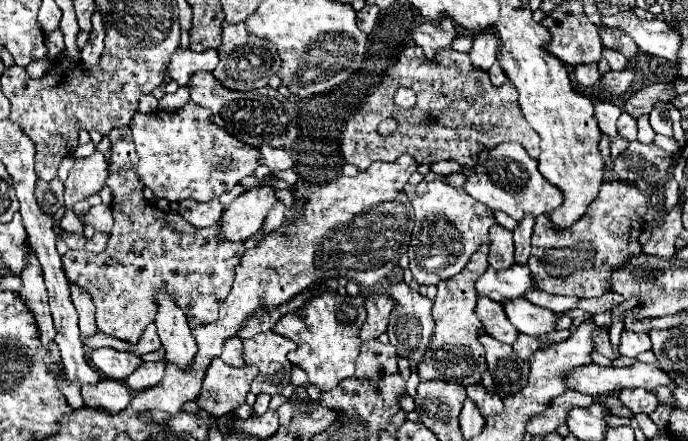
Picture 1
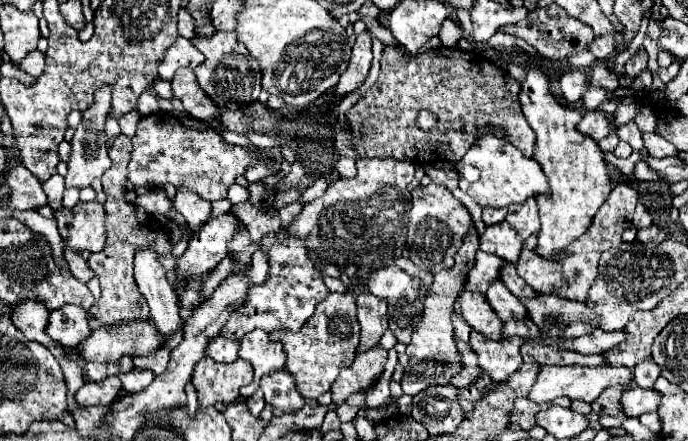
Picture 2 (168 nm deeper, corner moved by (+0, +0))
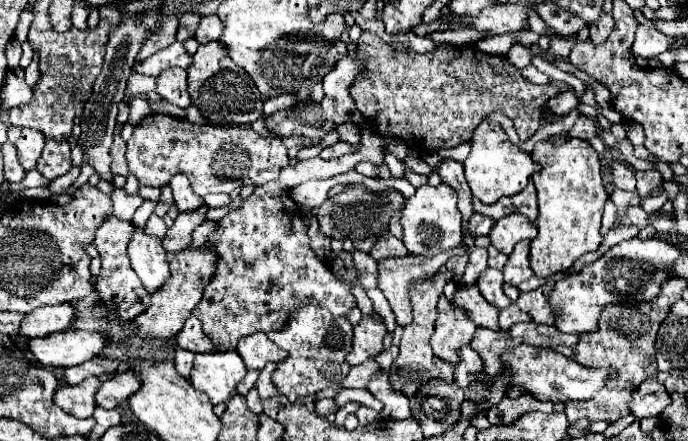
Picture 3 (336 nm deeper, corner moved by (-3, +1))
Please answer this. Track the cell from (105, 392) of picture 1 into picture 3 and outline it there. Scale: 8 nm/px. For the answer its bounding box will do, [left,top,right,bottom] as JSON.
[54,377,100,419]

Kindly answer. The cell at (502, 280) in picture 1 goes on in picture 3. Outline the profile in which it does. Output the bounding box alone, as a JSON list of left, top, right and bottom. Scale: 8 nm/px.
[460,247,488,285]

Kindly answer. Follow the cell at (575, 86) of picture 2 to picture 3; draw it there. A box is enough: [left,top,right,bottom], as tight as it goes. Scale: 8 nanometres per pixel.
[548,89,578,117]

